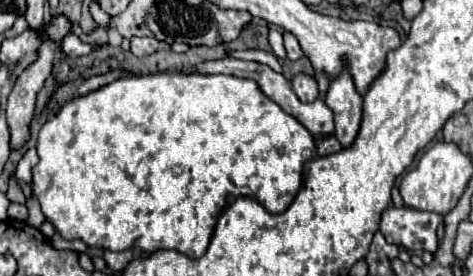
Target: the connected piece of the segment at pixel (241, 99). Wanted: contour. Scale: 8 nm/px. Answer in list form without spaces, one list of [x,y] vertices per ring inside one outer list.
[[[157,72],[157,74],[147,74],[147,76],[123,76],[103,86],[97,92],[69,100],[67,104],[61,106],[61,110],[53,118],[49,118],[43,124],[43,128],[39,130],[39,140],[37,140],[39,164],[33,166],[31,188],[33,188],[35,198],[41,204],[41,212],[65,240],[79,238],[91,248],[103,248],[103,250],[113,250],[113,252],[123,252],[129,248],[139,248],[149,254],[157,250],[177,250],[189,258],[201,258],[209,246],[217,218],[239,196],[255,198],[271,214],[281,214],[289,208],[289,204],[293,202],[301,186],[305,152],[307,152],[307,160],[317,156],[317,150],[313,150],[313,136],[309,134],[309,130],[303,124],[299,124],[293,116],[283,112],[273,100],[269,100],[253,80],[235,78],[227,74],[205,76],[205,74],[185,74],[185,72]]]

